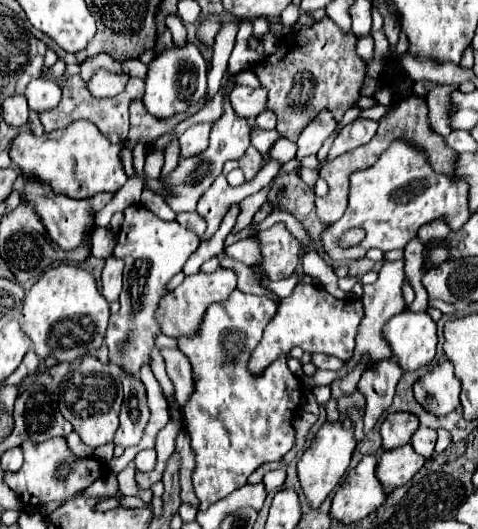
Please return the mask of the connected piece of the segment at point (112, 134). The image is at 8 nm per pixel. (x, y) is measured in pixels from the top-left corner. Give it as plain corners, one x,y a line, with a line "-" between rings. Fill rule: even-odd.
79,76
71,78
69,82
63,82
63,78
59,78
57,84
59,84
61,90
63,90
63,98
61,98
59,106
53,108
51,112
39,114
45,132
61,130
61,128
69,126
69,124
75,122
75,120
89,120
89,122
93,122
113,144
123,144
123,142
127,140
127,132
129,132
129,104
131,104
131,100
143,98
143,92
145,92
145,82
143,82
141,78
129,78
127,88
125,88
119,96
115,96
115,98
103,98
103,100
93,98
93,96
89,94
89,90
85,88
85,84
81,82

